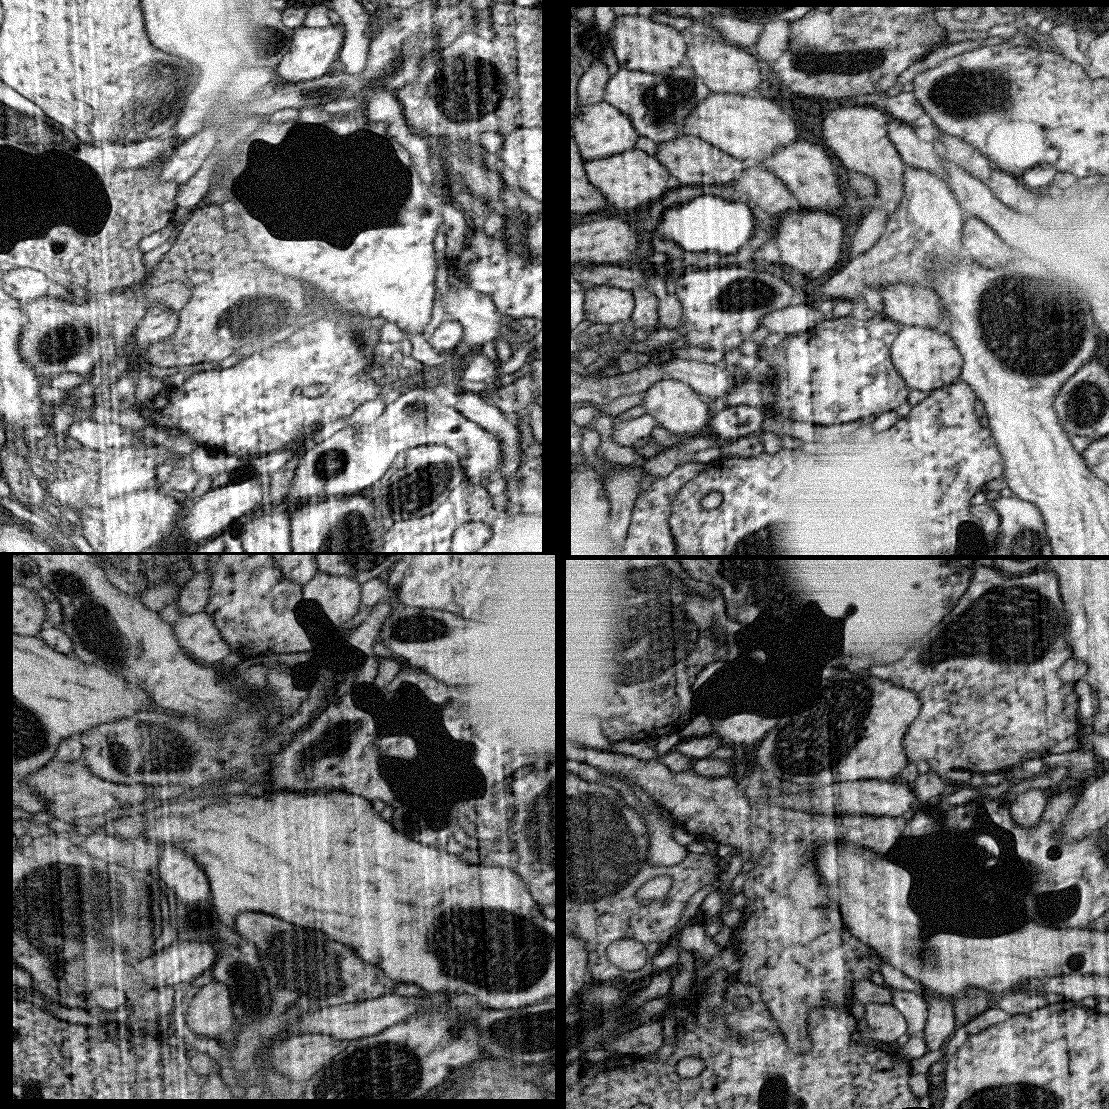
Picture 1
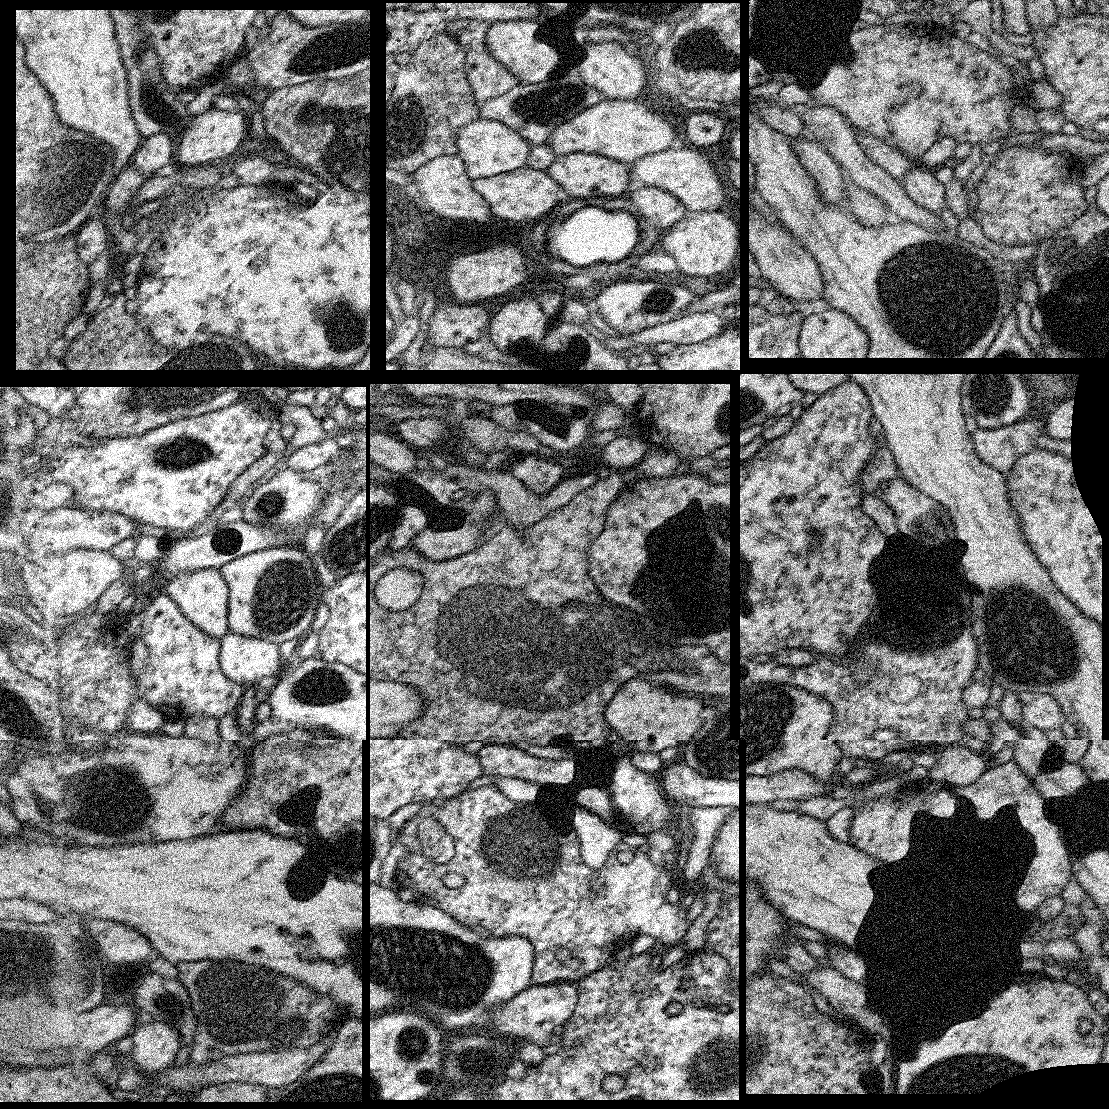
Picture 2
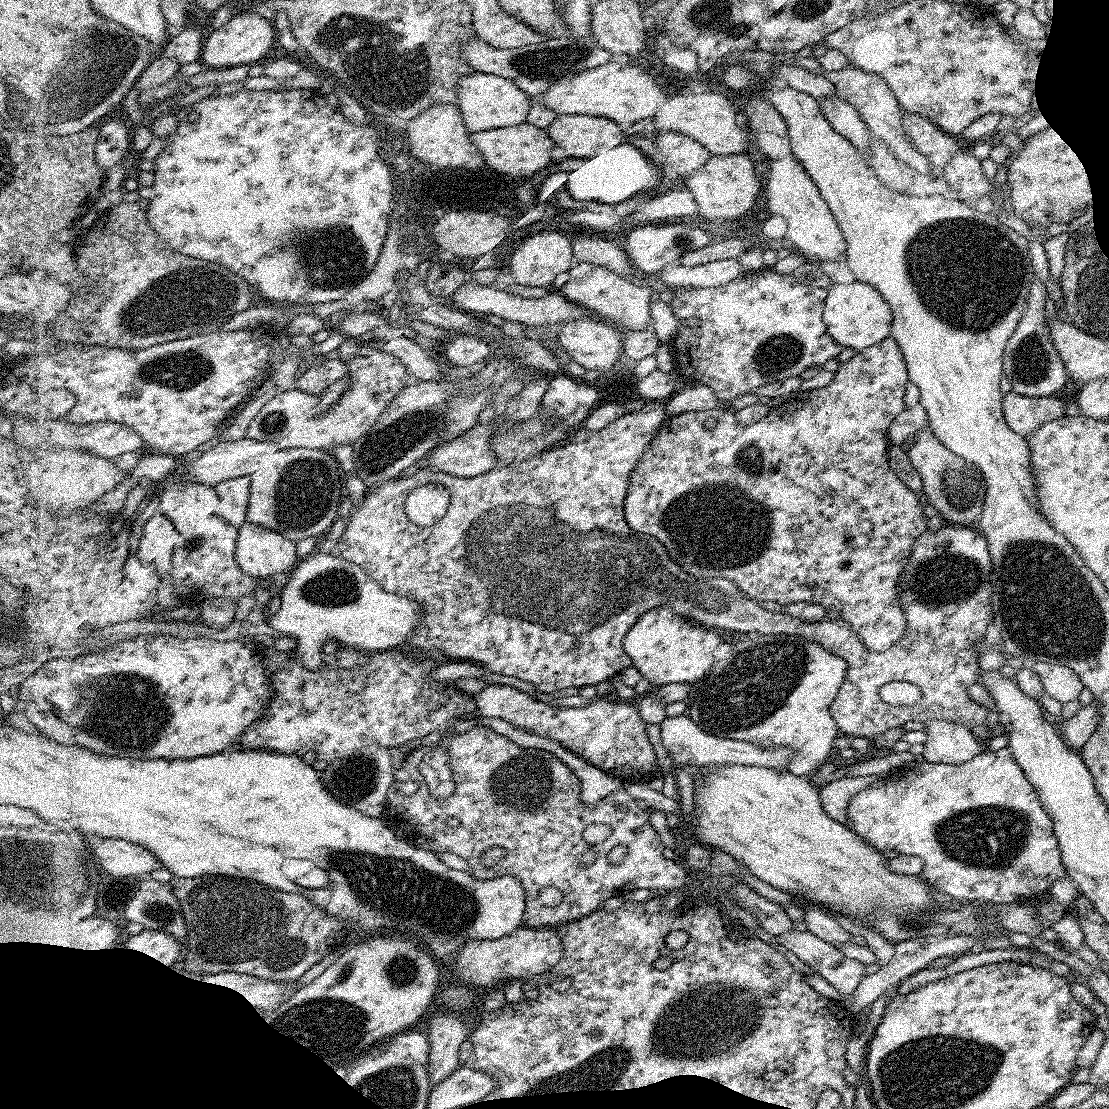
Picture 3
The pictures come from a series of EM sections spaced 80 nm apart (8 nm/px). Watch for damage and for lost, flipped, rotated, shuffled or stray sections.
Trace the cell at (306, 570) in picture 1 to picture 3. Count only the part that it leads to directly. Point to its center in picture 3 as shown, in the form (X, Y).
(197, 510)

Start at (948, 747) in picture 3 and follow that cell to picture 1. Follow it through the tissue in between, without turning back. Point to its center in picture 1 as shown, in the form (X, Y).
(1026, 809)

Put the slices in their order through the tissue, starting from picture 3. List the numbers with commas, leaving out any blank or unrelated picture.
3, 2, 1

